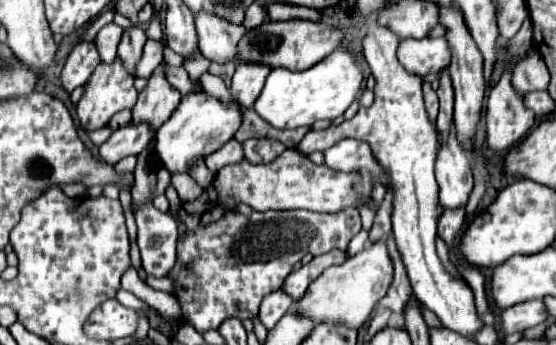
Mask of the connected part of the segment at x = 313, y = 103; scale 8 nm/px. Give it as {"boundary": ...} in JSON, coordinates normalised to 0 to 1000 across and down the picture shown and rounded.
{"boundary":[[[606,142],[577,183],[549,200],[549,206],[520,206],[509,194],[495,194],[459,293],[459,322],[469,345],[487,357],[498,374],[531,374],[545,362],[563,362],[574,345],[599,351],[613,339],[624,310],[646,281],[653,252],[653,206],[642,188],[642,171],[624,142]]]}

